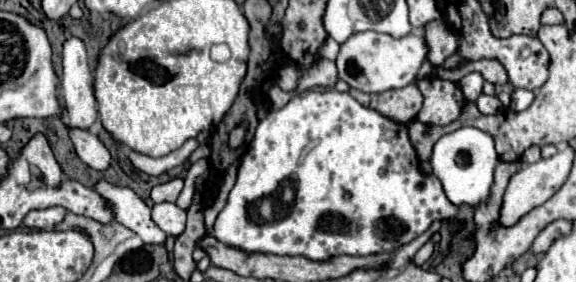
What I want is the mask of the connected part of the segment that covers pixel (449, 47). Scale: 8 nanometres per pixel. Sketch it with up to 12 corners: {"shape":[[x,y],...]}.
{"shape":[[441,22],[425,26],[429,62],[443,62],[459,50],[457,38]]}

